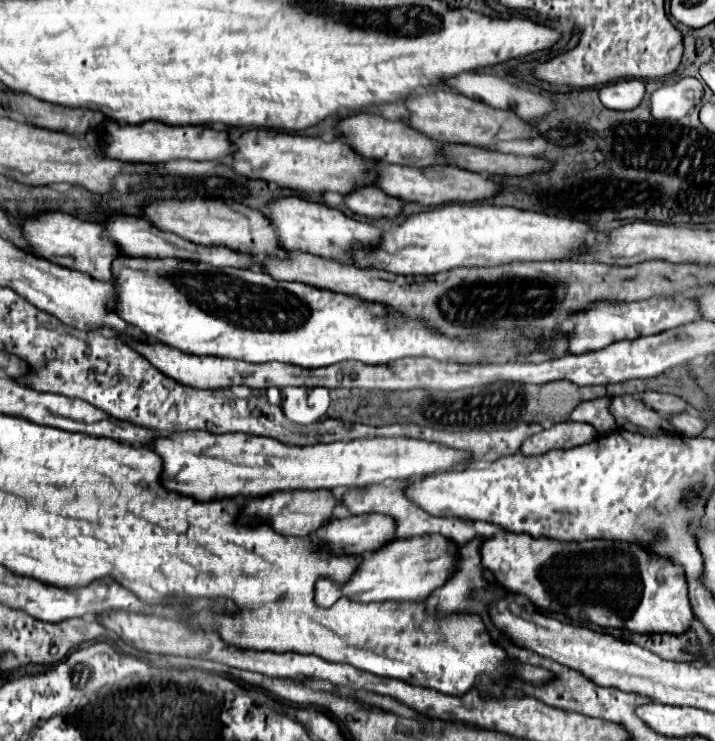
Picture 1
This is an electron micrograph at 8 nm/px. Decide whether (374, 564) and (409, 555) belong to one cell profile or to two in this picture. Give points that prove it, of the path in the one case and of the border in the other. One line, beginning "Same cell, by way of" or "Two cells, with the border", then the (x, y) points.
Same cell, by way of (391, 552)

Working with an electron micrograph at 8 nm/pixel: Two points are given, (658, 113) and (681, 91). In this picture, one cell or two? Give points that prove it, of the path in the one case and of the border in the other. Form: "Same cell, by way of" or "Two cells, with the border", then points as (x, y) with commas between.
Same cell, by way of (667, 100)

